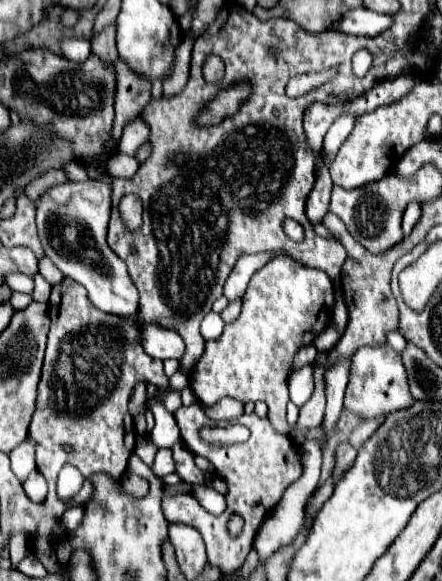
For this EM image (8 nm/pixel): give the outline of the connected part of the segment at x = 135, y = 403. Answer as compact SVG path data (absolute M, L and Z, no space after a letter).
M140 384L140 386L136 386L136 390L132 390L132 396L130 396L130 414L134 416L144 404L146 404L146 384Z

